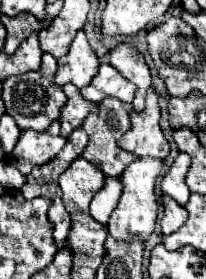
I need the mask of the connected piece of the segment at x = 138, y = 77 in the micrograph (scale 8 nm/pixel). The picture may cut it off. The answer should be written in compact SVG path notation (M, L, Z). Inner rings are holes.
M120 45L118 49L110 51L110 63L112 67L116 67L128 81L132 81L138 89L136 89L136 99L132 101L132 109L136 113L140 113L144 109L144 97L146 91L150 89L152 81L150 81L150 71L148 65L144 61L144 57L132 49L130 45Z

